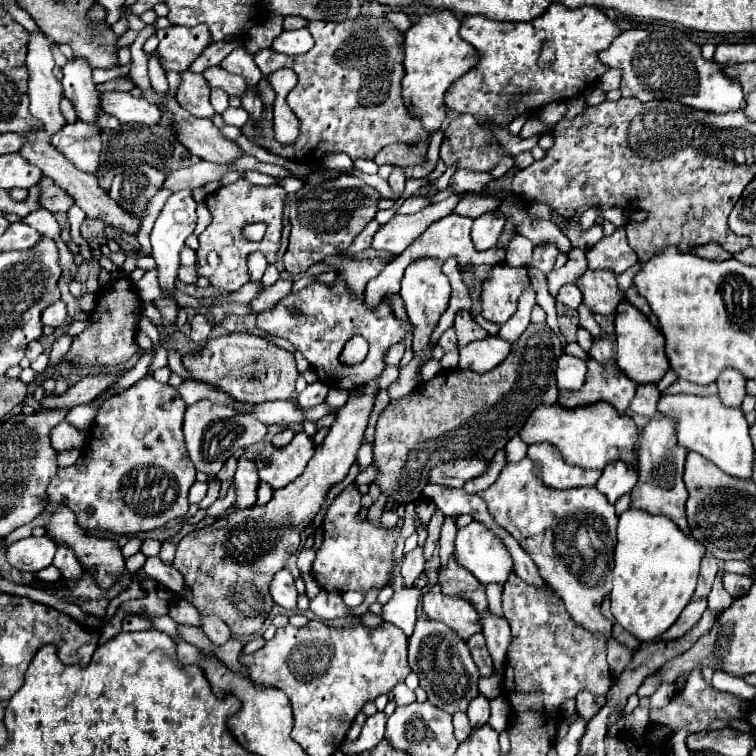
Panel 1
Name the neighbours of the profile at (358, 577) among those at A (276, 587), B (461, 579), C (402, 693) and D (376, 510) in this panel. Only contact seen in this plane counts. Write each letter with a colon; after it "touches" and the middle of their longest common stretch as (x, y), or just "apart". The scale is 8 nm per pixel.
A: apart
B: apart
C: apart
D: touches (372, 520)

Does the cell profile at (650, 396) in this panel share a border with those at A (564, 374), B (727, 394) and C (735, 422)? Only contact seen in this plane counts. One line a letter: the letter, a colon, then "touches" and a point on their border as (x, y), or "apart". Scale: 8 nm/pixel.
A: apart
B: apart
C: touches (656, 406)

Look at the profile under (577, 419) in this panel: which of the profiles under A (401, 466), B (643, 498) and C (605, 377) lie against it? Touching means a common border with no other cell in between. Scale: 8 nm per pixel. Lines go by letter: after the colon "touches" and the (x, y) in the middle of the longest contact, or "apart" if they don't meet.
A: touches (533, 411)
B: touches (637, 456)
C: touches (609, 404)

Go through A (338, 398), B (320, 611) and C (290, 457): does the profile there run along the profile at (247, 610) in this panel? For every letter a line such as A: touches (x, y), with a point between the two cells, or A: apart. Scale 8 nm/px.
A: touches (345, 403)
B: apart
C: touches (300, 474)

